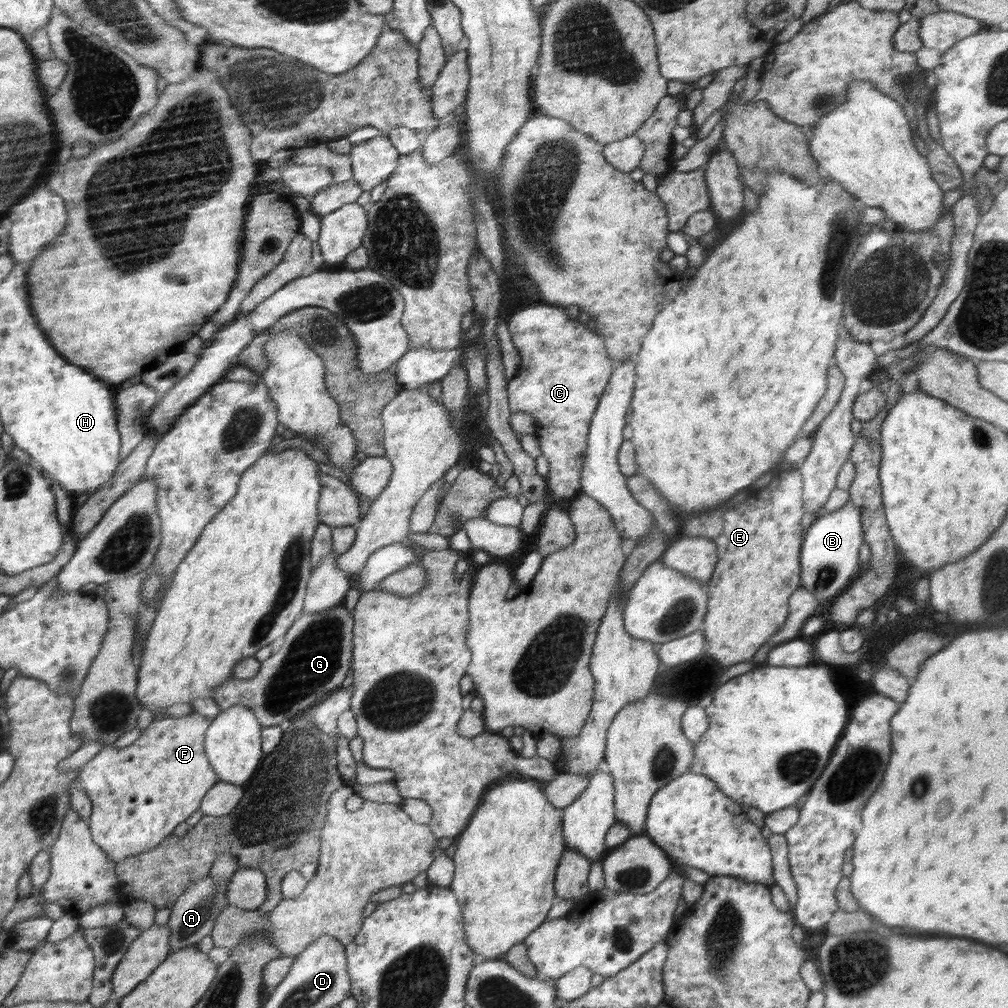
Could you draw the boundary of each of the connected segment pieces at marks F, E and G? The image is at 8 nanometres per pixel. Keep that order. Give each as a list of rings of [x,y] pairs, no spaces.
[[[192,711],[190,714],[181,717],[164,718],[156,722],[152,721],[149,726],[143,730],[140,738],[138,738],[134,744],[128,746],[128,748],[118,750],[114,748],[114,746],[104,747],[100,753],[96,754],[90,762],[87,762],[85,766],[81,768],[76,782],[77,788],[78,791],[82,791],[87,795],[92,804],[91,814],[86,818],[86,821],[90,824],[94,841],[107,854],[107,857],[112,862],[117,864],[123,860],[127,860],[131,856],[148,852],[162,844],[162,840],[164,840],[178,824],[184,821],[186,822],[187,818],[199,809],[200,803],[206,792],[219,781],[219,777],[215,773],[215,769],[211,765],[206,753],[206,734],[208,728],[210,728],[210,724],[211,722],[208,717],[201,715],[196,711]]]
[[[782,471],[764,490],[756,492],[742,504],[730,510],[708,510],[690,516],[682,522],[682,532],[692,538],[710,538],[717,549],[718,562],[707,582],[707,614],[699,628],[705,636],[706,652],[716,659],[723,670],[739,662],[751,660],[756,651],[775,632],[788,616],[789,596],[801,586],[800,546],[805,538],[801,524],[805,508],[802,503],[803,480],[800,471]]]
[[[344,602],[320,613],[305,613],[252,678],[227,678],[213,690],[212,699],[222,711],[236,705],[252,709],[264,727],[283,726],[348,682],[354,653],[355,615]]]

